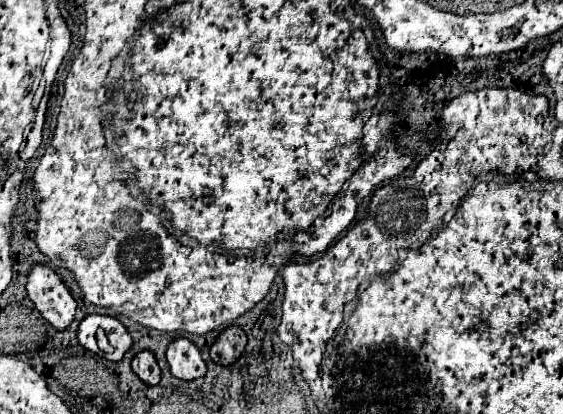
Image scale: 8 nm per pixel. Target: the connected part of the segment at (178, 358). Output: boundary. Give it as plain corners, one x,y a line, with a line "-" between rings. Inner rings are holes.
175,339
167,349
167,363
171,375
183,381
199,379
207,373
207,365
201,359
199,349
189,339

